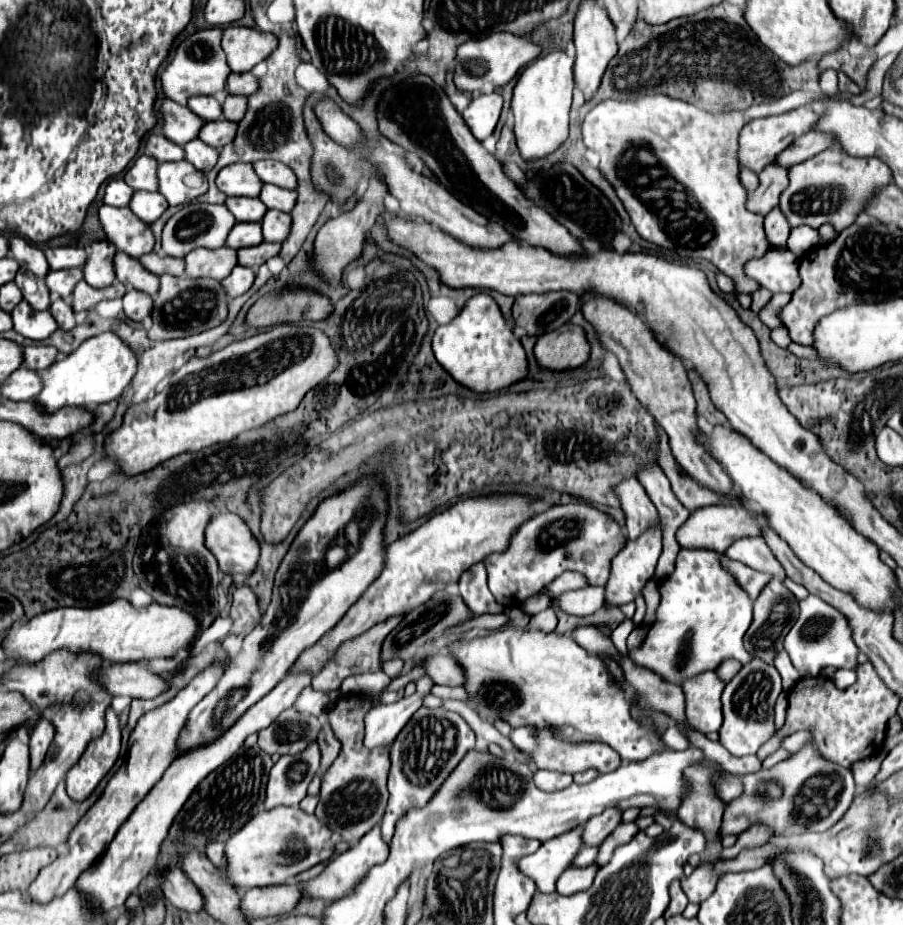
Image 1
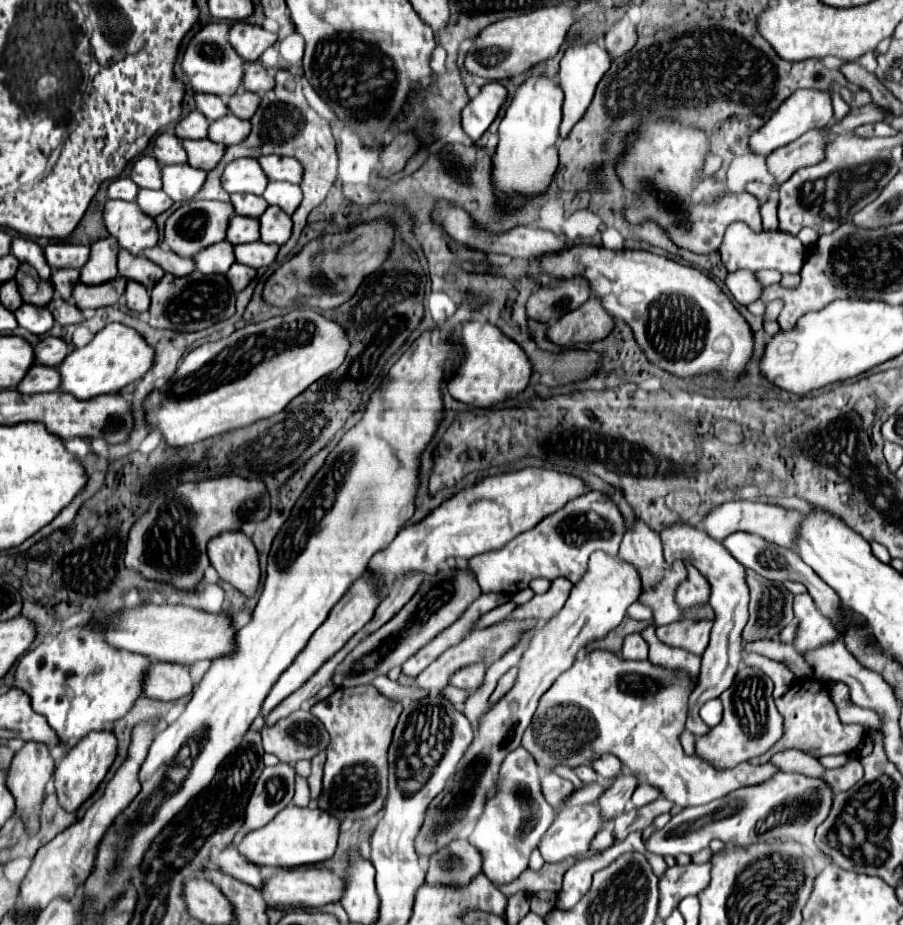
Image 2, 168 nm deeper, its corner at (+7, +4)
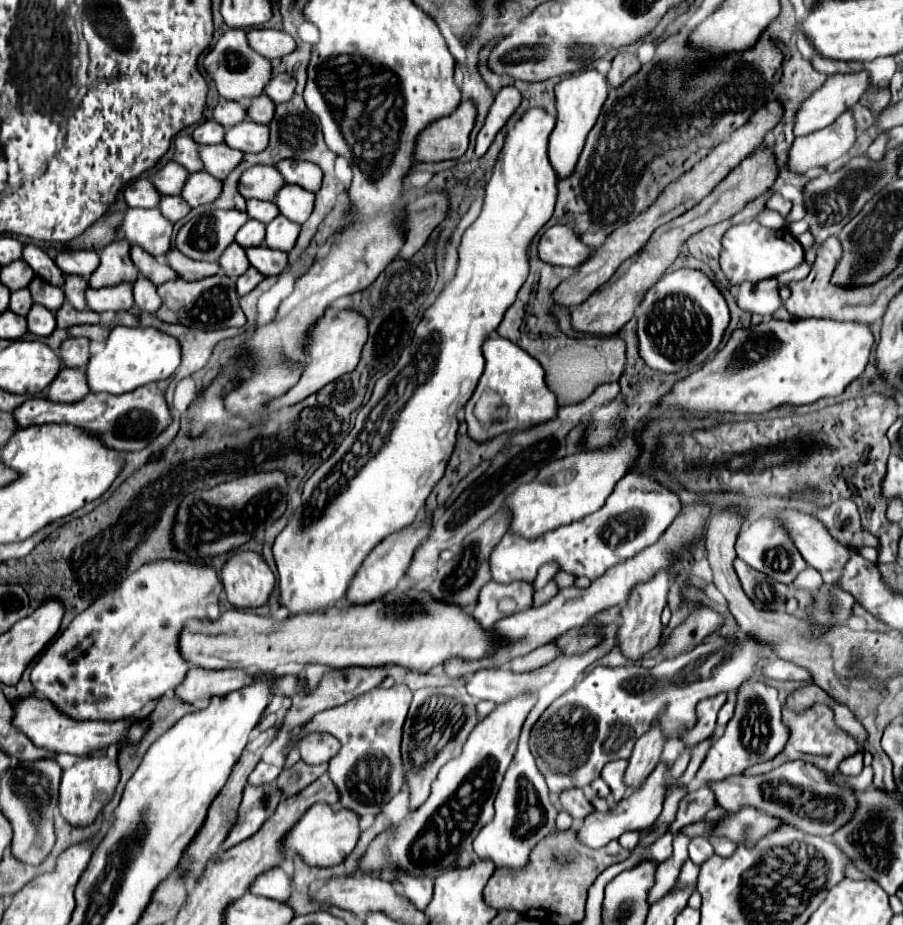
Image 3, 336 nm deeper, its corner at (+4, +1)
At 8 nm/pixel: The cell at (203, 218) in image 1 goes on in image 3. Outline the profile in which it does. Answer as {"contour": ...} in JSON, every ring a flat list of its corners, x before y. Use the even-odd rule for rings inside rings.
{"contour":[[211,208,211,210,203,210,193,214,185,226,181,226,181,230,177,232,175,238,175,248,179,252,183,252,185,256,193,258,193,260,217,260,221,256,221,252,233,242,237,230,249,220,247,212,241,210,219,210,219,208]]}

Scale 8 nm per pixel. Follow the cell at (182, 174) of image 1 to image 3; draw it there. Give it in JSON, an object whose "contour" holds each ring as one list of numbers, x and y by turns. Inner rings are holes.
{"contour":[[195,172,187,176,183,188,181,188,181,198,189,206,201,206,213,202,221,192,221,180,213,178,207,172]]}

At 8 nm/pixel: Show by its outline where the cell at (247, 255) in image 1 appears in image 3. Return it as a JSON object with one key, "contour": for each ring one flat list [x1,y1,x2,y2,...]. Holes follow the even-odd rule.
{"contour":[[267,246,247,248,247,258,249,264,265,276,279,276,287,268,287,252,273,250]]}

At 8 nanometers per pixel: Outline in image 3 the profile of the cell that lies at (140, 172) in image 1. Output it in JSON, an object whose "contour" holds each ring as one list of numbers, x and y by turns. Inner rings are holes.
{"contour":[[167,162,157,172,153,172,151,182,159,194,179,194,187,176,189,172,183,166,179,166,177,162]]}

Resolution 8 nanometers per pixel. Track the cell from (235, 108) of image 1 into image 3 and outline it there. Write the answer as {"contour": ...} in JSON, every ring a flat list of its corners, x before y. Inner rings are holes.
{"contour":[[261,94,261,96,255,96,253,100,249,100,249,106,247,106,247,118,257,122,257,124,269,124,269,120,273,118,273,112,275,112,275,104,269,100,269,96]]}

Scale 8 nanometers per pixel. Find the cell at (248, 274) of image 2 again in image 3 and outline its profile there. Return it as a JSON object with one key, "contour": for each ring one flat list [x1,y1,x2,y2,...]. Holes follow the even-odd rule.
{"contour":[[251,266,245,274,241,274,241,276,237,278,237,292,239,292,239,296,249,294,263,278,265,278,265,276,263,276,261,272,257,272,257,270]]}

